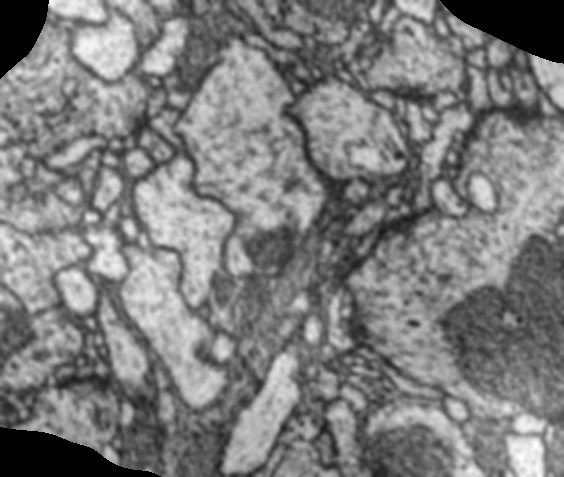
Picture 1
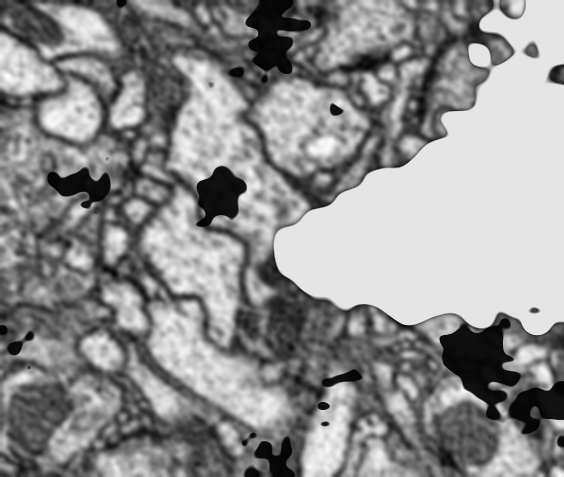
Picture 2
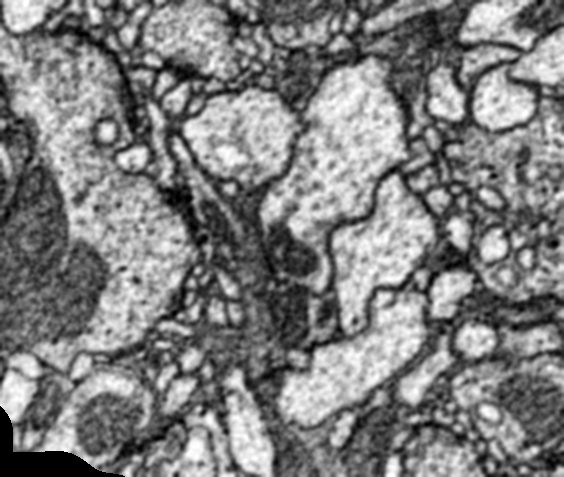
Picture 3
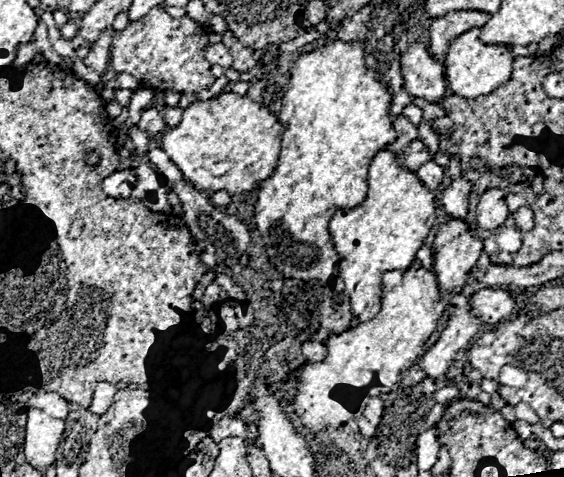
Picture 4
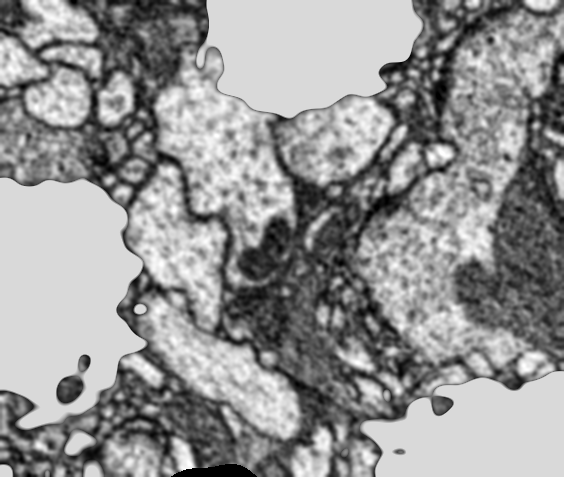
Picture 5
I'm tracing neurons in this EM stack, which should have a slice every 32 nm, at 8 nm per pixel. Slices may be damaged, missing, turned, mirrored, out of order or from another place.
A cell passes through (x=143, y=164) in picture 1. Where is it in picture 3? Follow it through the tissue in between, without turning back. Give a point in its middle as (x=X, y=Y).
(x=438, y=199)

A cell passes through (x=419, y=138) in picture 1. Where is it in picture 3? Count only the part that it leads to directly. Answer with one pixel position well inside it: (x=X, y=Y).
(x=173, y=102)

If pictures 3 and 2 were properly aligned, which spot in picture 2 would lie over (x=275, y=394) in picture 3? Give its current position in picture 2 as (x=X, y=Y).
(x=298, y=403)

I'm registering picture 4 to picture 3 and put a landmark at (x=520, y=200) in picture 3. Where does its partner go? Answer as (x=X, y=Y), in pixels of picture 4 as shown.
(x=511, y=163)

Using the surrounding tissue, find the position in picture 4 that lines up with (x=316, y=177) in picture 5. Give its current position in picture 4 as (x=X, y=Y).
(x=238, y=183)

